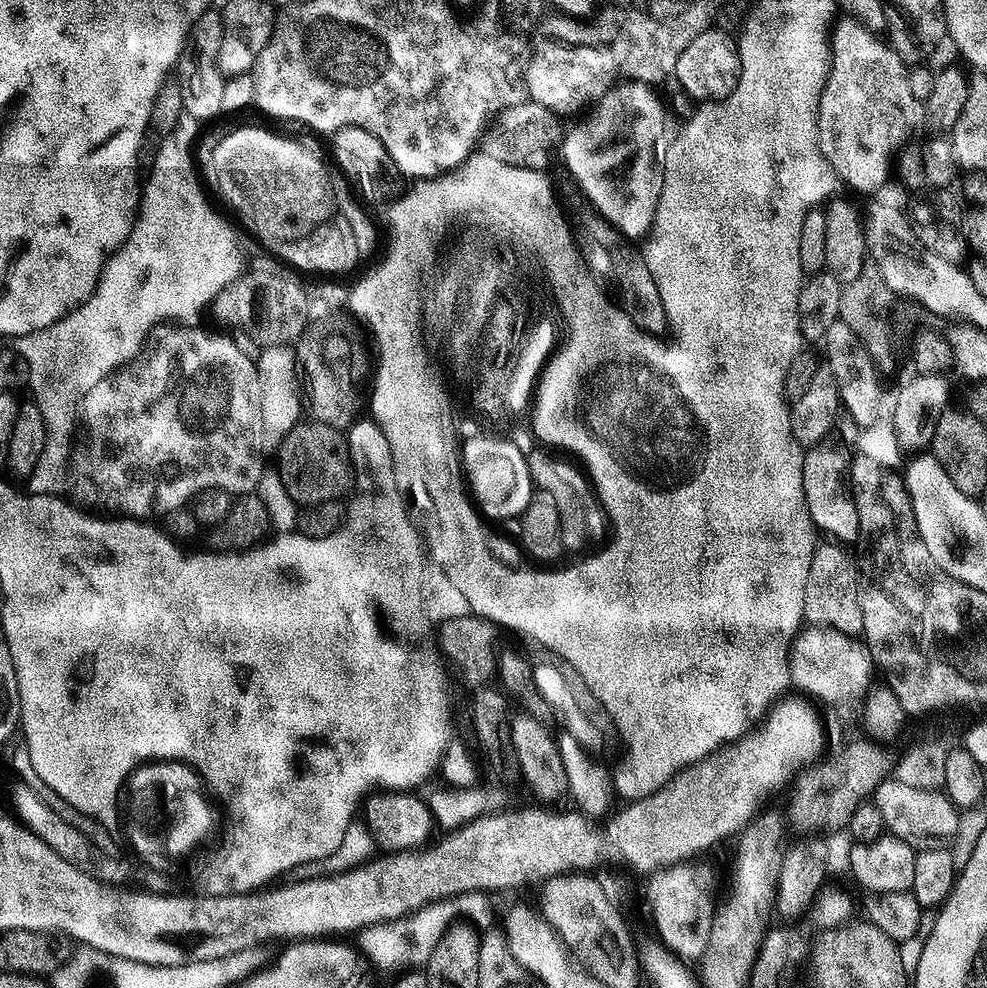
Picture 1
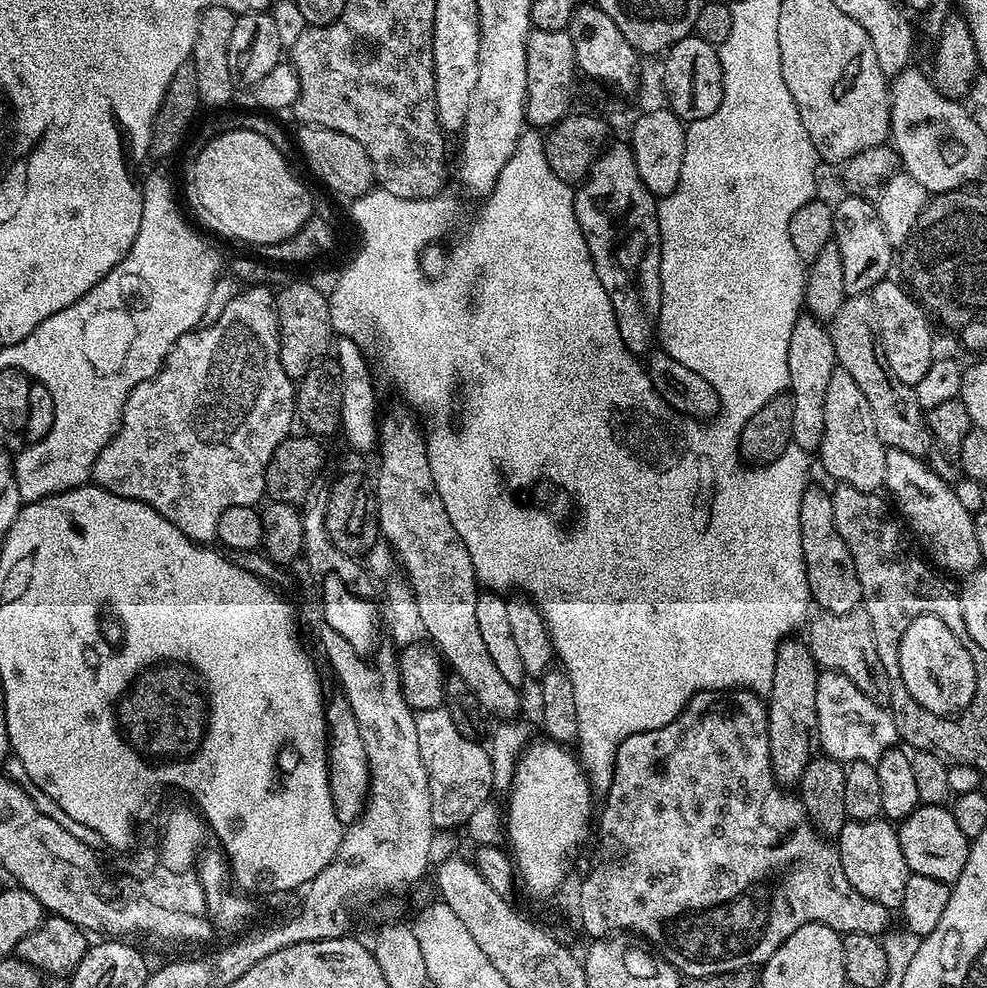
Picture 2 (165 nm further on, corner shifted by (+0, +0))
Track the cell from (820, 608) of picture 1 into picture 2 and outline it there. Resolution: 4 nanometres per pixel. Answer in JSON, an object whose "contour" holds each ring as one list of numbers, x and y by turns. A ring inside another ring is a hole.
{"contour":[[857,610,837,616,820,614,808,628,806,643,821,669,842,673,846,678,850,678,850,682,854,682,854,686,858,686,858,690,862,690,862,694,874,701,880,702,885,699,886,688,883,686,886,675,880,666,874,630,867,612]]}

